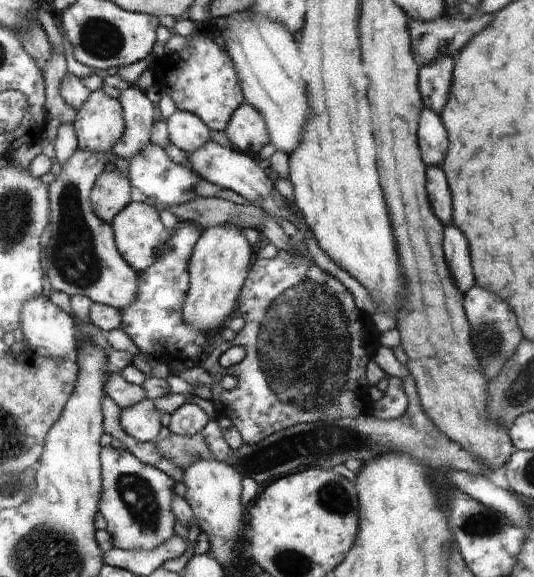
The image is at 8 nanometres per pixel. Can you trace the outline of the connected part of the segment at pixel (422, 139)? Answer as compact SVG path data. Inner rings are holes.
M424 108L418 130L421 158L428 167L438 167L446 158L448 136L440 115Z

